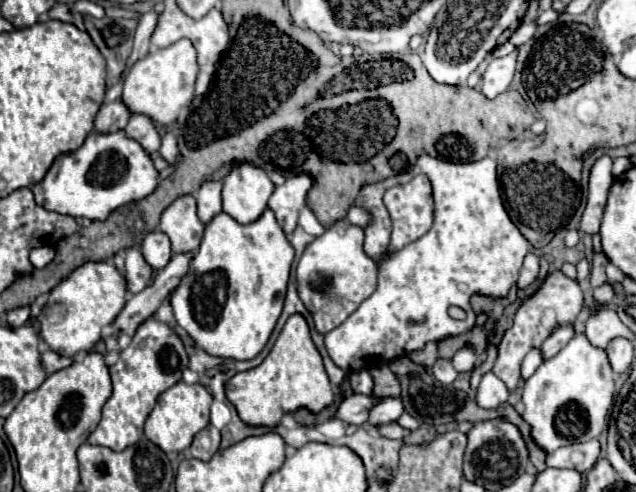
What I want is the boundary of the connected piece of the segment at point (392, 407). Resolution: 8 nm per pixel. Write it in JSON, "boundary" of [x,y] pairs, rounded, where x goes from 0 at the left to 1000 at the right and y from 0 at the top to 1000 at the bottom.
{"boundary":[[[601,807],[585,831],[582,831],[582,864],[604,864],[623,856],[635,839],[629,807]]]}

